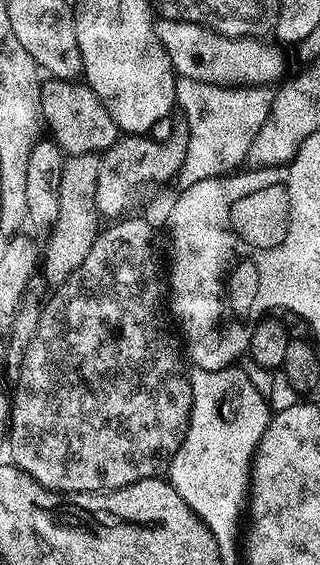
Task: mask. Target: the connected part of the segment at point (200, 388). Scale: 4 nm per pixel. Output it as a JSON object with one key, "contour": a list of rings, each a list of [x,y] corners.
{"contour":[[[239,366],[222,368],[221,370],[201,370],[192,367],[191,378],[191,421],[187,427],[185,438],[171,459],[169,482],[185,498],[185,502],[211,528],[211,532],[221,542],[227,542],[235,536],[235,527],[240,527],[241,511],[249,494],[249,479],[251,477],[251,461],[255,458],[255,447],[261,442],[261,434],[269,426],[273,415],[272,409],[267,409],[267,400],[259,393],[259,388],[239,369]]]}

